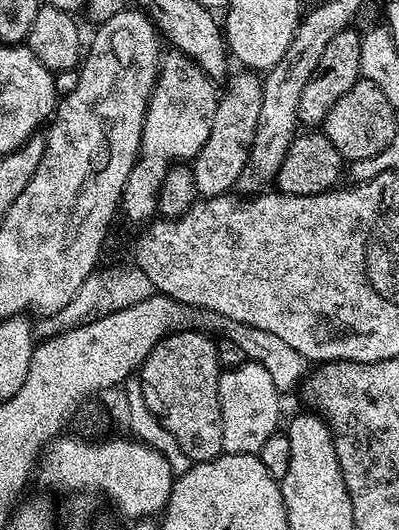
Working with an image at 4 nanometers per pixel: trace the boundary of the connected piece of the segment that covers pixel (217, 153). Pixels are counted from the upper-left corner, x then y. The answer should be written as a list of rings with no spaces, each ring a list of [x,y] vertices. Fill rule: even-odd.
[[[241,70],[238,76],[230,75],[223,91],[220,93],[215,110],[215,122],[211,126],[211,138],[199,150],[196,163],[200,164],[229,164],[226,172],[217,168],[209,168],[200,173],[199,180],[202,185],[213,183],[217,190],[229,190],[236,185],[242,170],[245,169],[243,153],[248,149],[253,135],[257,132],[259,122],[259,106],[261,105],[262,77],[252,70]]]

